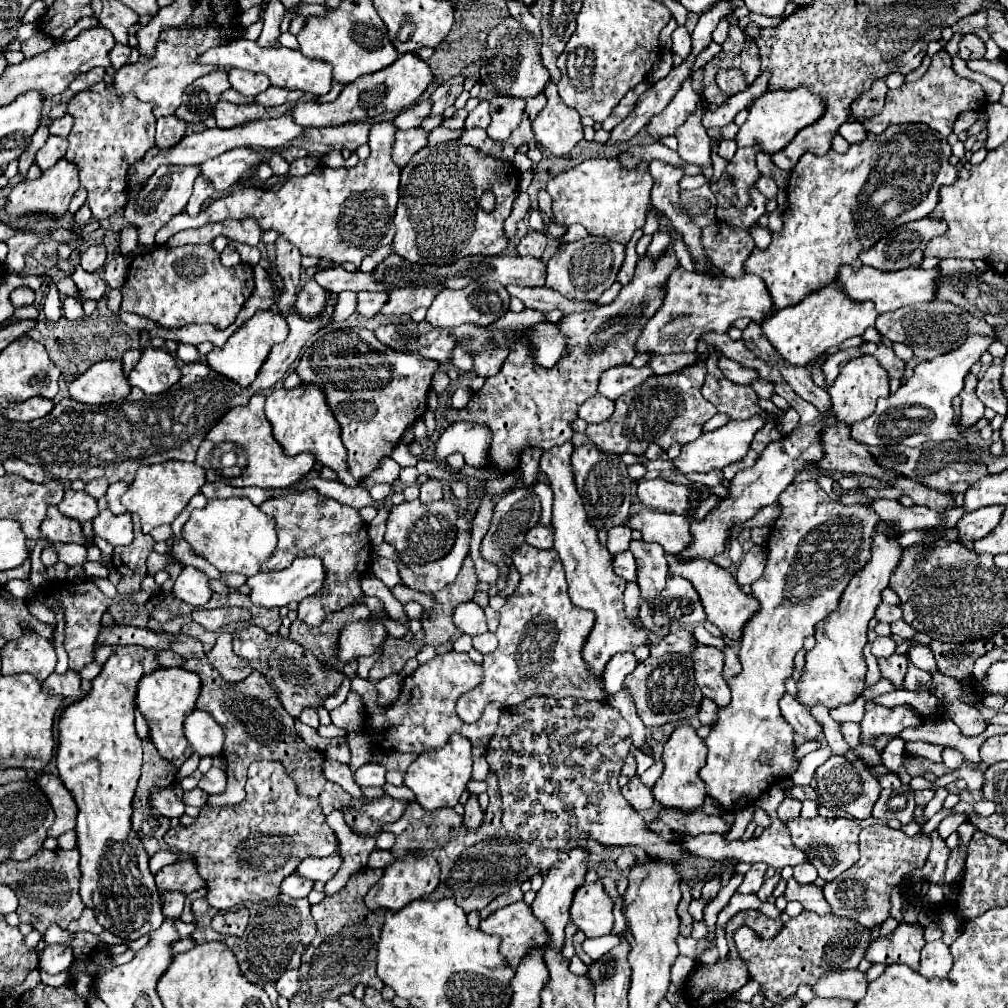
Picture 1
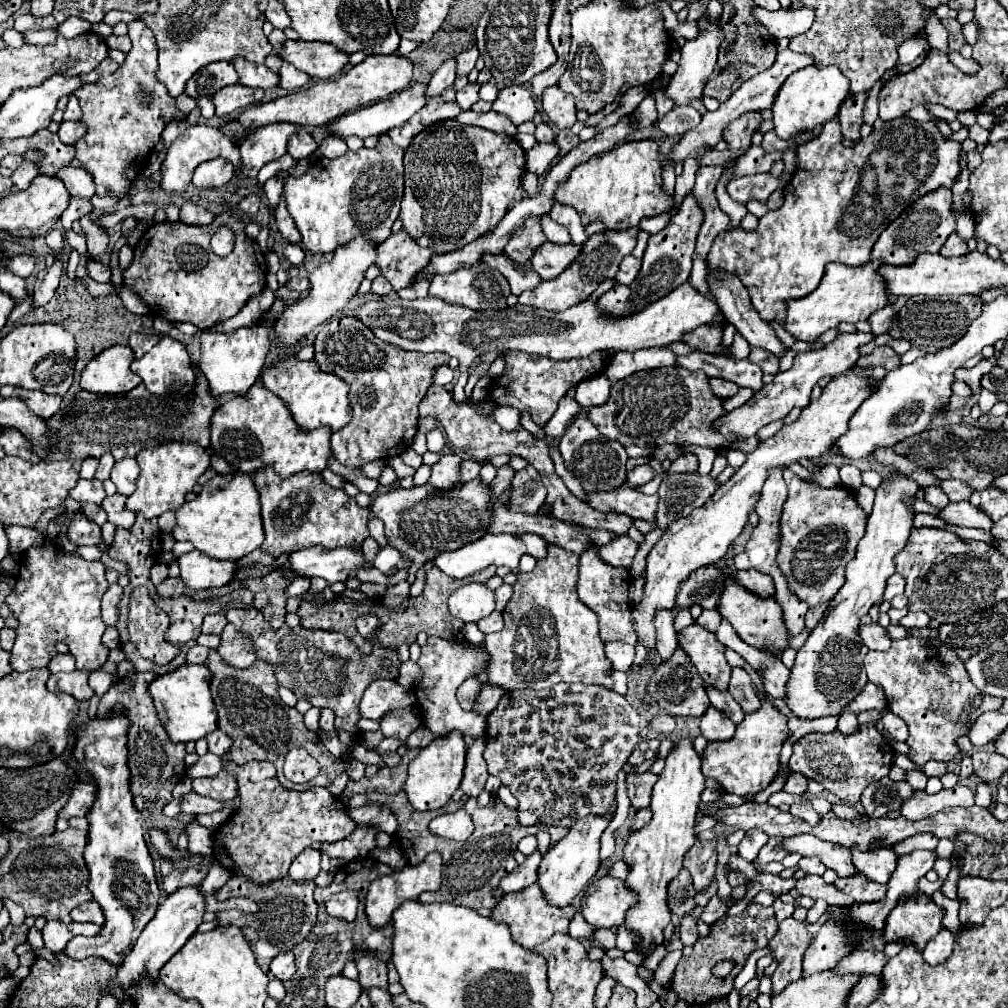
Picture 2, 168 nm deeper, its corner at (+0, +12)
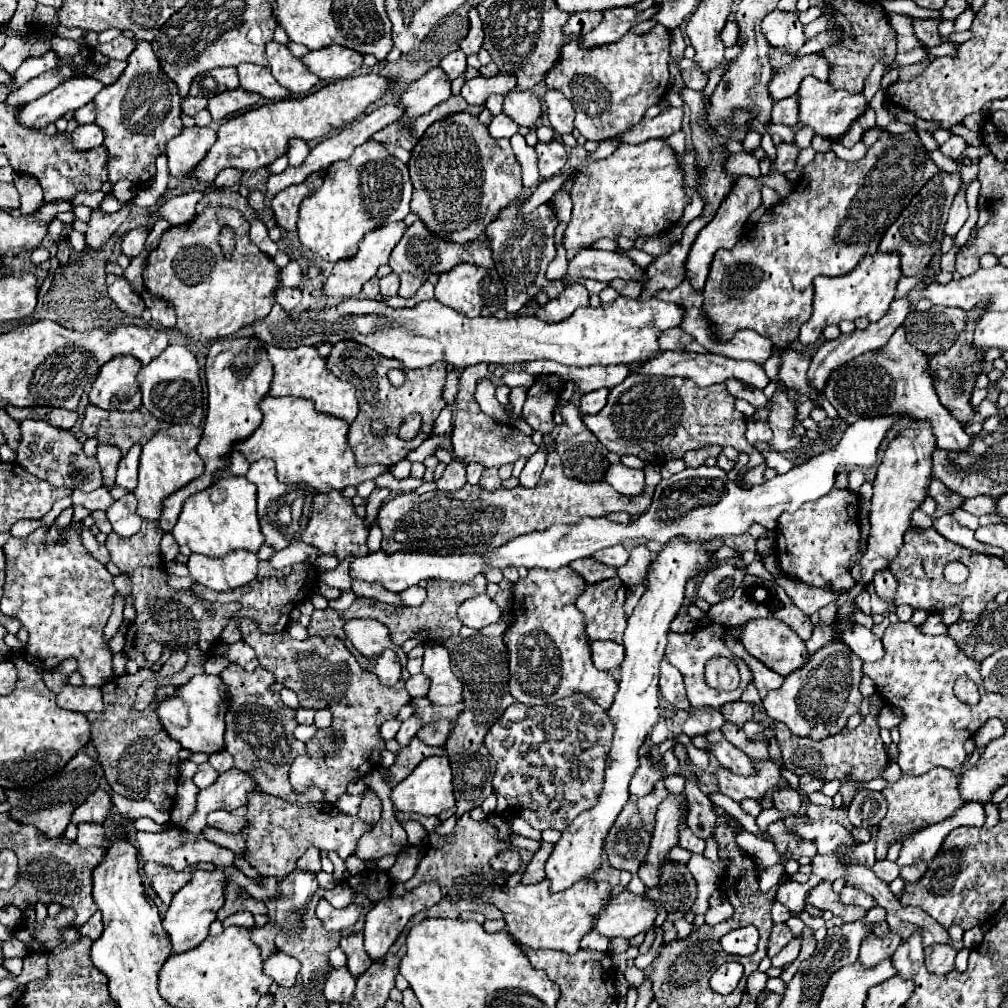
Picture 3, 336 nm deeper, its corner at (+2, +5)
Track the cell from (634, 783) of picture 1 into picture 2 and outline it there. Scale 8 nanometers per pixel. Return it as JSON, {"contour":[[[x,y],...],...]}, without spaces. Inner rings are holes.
{"contour":[[[629,773],[629,775],[627,775],[629,799],[631,799],[631,805],[633,805],[637,811],[649,807],[651,789],[653,789],[655,781],[657,781],[657,775],[653,775],[653,773],[643,773],[643,775]]]}

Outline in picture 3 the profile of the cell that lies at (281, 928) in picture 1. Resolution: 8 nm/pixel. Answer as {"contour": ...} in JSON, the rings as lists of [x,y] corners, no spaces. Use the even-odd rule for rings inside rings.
{"contour":[[[293,870],[289,876],[285,876],[285,878],[279,882],[279,886],[277,886],[279,896],[277,896],[277,898],[269,898],[269,900],[263,900],[265,906],[267,906],[267,910],[269,910],[269,922],[267,922],[263,928],[255,926],[255,928],[249,930],[249,938],[253,940],[255,946],[259,946],[263,960],[267,960],[269,956],[273,956],[273,954],[277,952],[275,938],[277,938],[279,934],[297,934],[297,932],[301,932],[301,928],[305,926],[303,920],[301,920],[301,910],[309,904],[309,900],[313,898],[313,894],[315,894],[317,888],[319,888],[319,886],[317,886],[315,874],[303,872],[303,870]]]}

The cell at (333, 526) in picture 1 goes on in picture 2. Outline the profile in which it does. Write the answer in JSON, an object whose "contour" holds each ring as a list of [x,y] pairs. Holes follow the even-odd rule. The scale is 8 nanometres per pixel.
{"contour":[[[267,467],[255,473],[255,485],[261,495],[261,517],[265,529],[263,549],[275,557],[283,551],[297,551],[315,545],[325,549],[347,545],[359,547],[369,537],[369,511],[359,507],[353,497],[345,495],[343,489],[327,485],[319,473],[303,471],[283,479]]]}

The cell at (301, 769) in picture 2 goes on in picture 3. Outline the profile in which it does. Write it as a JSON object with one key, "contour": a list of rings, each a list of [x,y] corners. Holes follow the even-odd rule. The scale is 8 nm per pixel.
{"contour":[[[239,618],[241,638],[255,650],[259,664],[275,674],[275,680],[299,696],[299,706],[303,708],[327,708],[333,714],[333,726],[319,729],[307,742],[307,756],[297,756],[289,768],[291,788],[295,792],[305,792],[309,786],[317,786],[325,792],[327,802],[335,802],[351,780],[363,778],[371,768],[379,768],[379,754],[385,748],[385,740],[379,736],[379,724],[397,716],[397,712],[409,702],[405,692],[405,682],[410,677],[406,670],[408,657],[401,647],[391,648],[400,658],[401,680],[395,686],[383,686],[379,678],[363,670],[355,660],[351,650],[341,638],[307,638],[295,640],[285,630],[277,634],[263,634],[257,622],[249,618]],[[335,732],[343,734],[343,744],[333,742]],[[367,734],[367,740],[363,738]],[[375,752],[375,756],[373,756]]]}

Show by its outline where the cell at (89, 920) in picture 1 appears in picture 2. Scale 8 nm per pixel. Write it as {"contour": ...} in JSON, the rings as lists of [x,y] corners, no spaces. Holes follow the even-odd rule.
{"contour":[[[89,901],[85,905],[79,905],[75,907],[75,911],[71,913],[73,921],[83,921],[83,923],[95,923],[95,925],[103,925],[105,923],[105,917],[103,917],[103,911],[99,907],[99,903],[95,901]]]}

